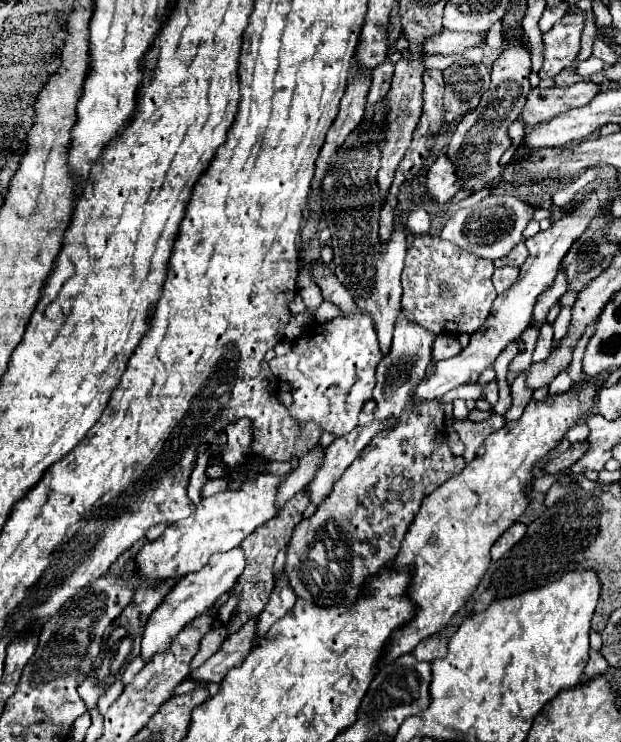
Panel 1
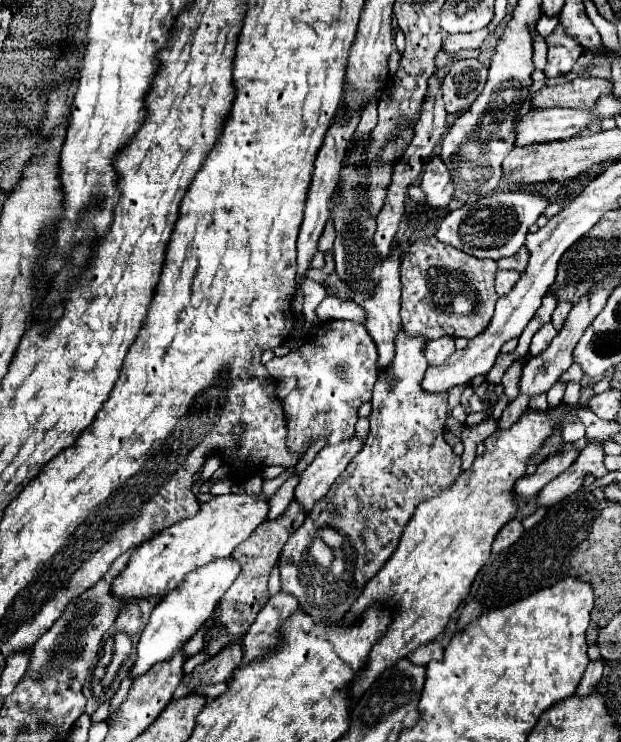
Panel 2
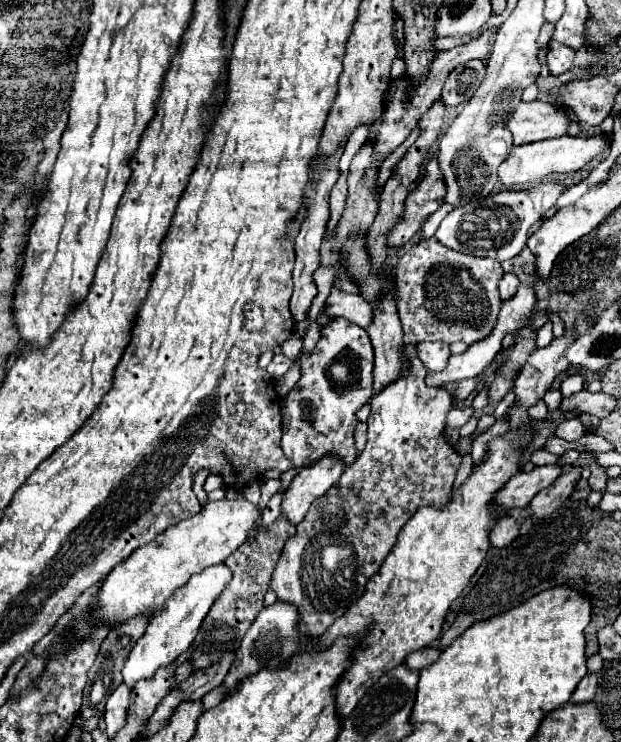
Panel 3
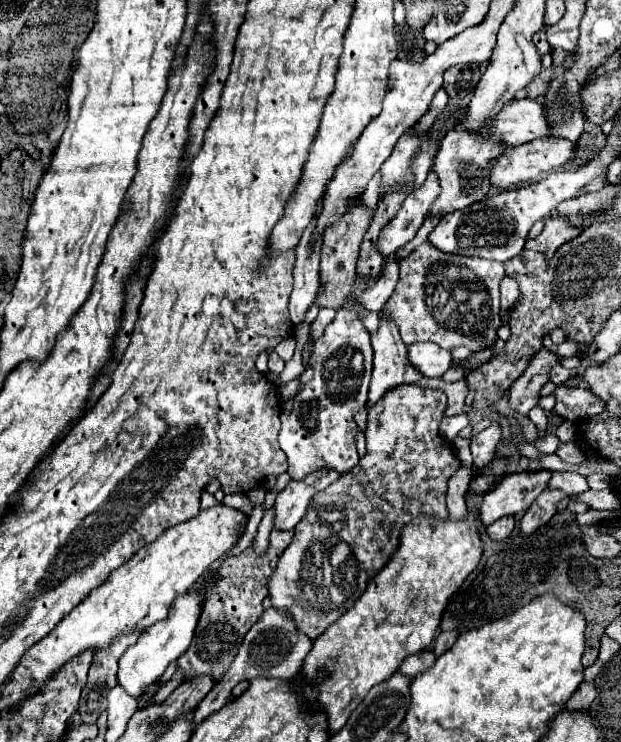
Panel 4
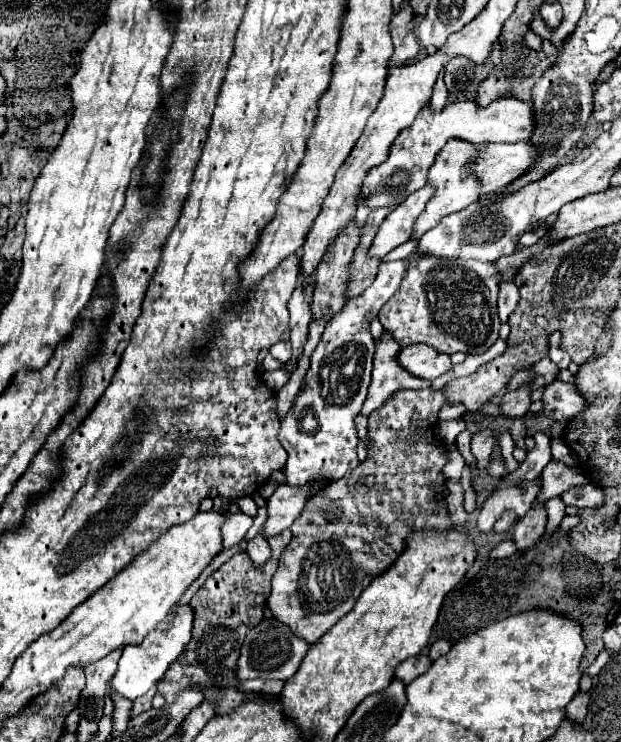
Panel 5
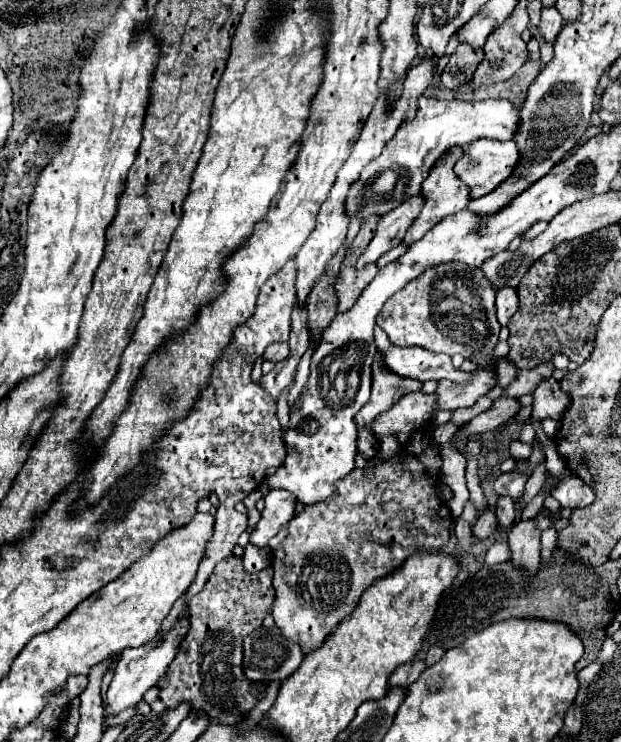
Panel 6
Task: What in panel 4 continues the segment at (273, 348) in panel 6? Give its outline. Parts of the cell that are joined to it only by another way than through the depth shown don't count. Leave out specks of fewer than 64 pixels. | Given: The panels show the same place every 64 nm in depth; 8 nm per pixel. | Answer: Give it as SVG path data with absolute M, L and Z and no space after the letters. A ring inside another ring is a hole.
M290 336L288 340L280 342L280 344L274 348L274 352L278 352L280 358L288 362L288 360L294 356L294 348L296 348L296 340L294 340L294 336Z

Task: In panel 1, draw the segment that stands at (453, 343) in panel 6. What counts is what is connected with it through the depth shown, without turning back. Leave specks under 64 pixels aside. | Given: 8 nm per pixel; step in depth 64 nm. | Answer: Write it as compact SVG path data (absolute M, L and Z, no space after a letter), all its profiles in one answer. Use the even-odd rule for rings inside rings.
M418 236L406 254L406 266L402 272L402 310L408 318L432 332L476 332L488 310L496 300L496 290L492 286L494 264L492 260L478 258L476 254L446 242L438 236Z

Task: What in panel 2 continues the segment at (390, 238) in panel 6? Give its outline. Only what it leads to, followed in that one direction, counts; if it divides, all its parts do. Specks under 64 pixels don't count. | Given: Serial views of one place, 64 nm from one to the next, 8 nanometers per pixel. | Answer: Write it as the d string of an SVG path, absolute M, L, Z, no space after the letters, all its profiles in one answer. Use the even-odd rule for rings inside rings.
M440 156L430 158L430 162L424 168L424 178L420 188L426 192L426 202L424 206L430 208L444 208L448 206L448 202L454 196L454 186L452 186L452 178L448 168L444 166Z

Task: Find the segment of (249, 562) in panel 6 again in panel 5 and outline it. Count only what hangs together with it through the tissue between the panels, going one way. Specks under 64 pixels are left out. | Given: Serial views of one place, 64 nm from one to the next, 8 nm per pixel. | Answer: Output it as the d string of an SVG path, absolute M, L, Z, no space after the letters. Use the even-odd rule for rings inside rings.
M260 528L260 532L256 534L256 538L252 538L246 546L246 552L252 556L252 562L256 564L264 564L268 558L270 558L270 546L268 546L268 540L264 536L264 528Z

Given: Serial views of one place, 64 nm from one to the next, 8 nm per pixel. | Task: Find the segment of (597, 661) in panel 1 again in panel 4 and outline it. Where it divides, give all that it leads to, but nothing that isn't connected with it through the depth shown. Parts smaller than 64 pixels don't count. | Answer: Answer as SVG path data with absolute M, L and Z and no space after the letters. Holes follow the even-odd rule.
M582 682L578 686L578 690L572 694L572 698L568 700L566 708L568 710L588 710L592 700L594 700L596 692L594 692L594 684L592 682Z

